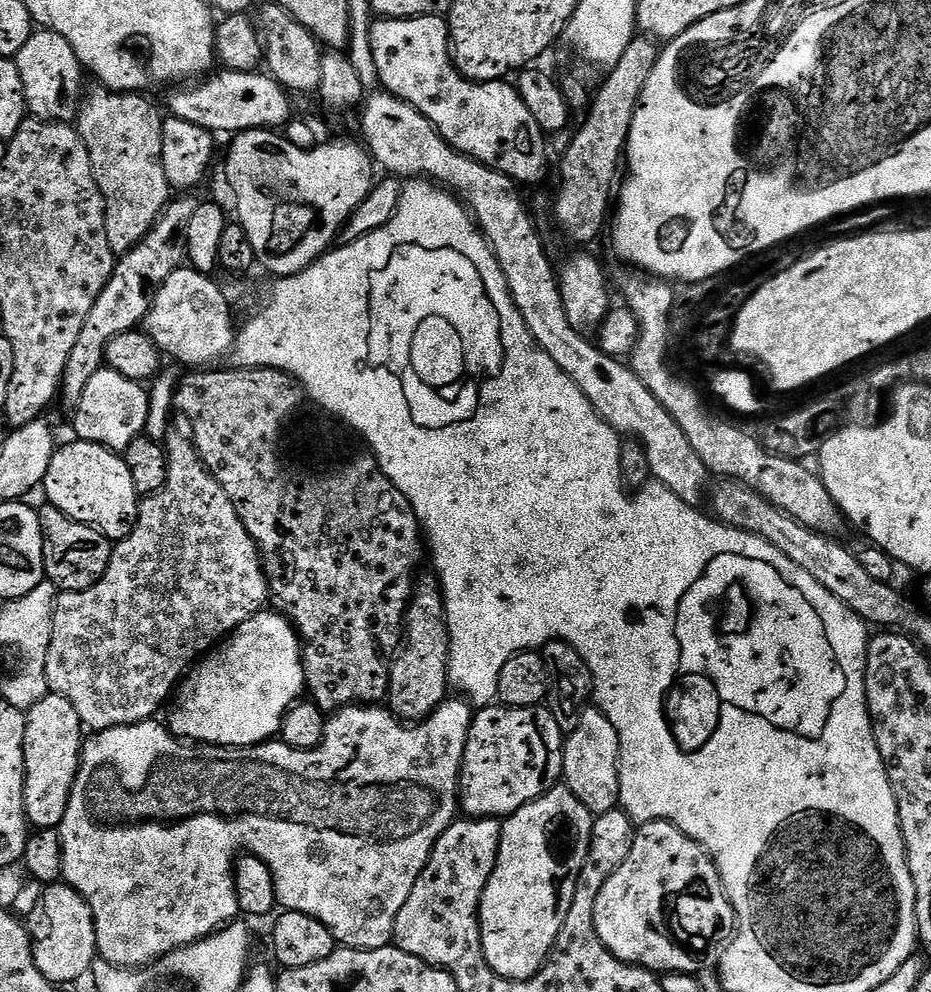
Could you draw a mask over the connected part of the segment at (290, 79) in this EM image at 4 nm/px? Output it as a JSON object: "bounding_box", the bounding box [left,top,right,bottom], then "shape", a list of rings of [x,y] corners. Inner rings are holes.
{"bounding_box":[254,2,324,93],"shape":[[[268,2],[268,5],[262,8],[255,13],[254,25],[260,32],[260,41],[264,43],[264,64],[267,75],[273,76],[283,88],[288,89],[289,93],[319,93],[324,57],[320,41],[310,30],[306,30],[306,26],[302,26],[302,22],[295,20],[275,2]]]}

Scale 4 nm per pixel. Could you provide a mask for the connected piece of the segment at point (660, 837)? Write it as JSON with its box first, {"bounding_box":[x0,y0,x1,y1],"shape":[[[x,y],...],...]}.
{"bounding_box":[594,820,736,974],"shape":[[[655,820],[637,827],[634,846],[630,850],[626,862],[622,862],[622,866],[618,866],[618,870],[614,870],[610,882],[606,882],[606,886],[602,886],[602,894],[598,894],[598,902],[594,902],[594,926],[598,930],[598,938],[602,938],[602,942],[606,946],[606,950],[610,950],[610,954],[614,954],[614,958],[618,958],[622,962],[636,964],[639,968],[646,968],[657,974],[673,972],[698,974],[707,968],[716,968],[721,958],[724,957],[724,951],[727,950],[728,944],[736,935],[736,912],[732,908],[732,903],[728,901],[728,895],[716,869],[716,864],[709,858],[702,845],[691,840],[686,834],[682,834],[682,830],[678,830],[678,826],[665,820]]]}

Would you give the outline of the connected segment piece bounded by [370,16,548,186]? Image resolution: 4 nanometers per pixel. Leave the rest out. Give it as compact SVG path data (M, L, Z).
M423 16L405 20L377 19L370 28L370 46L374 50L374 66L378 66L379 87L402 98L418 114L422 114L442 134L444 141L454 150L482 162L488 168L506 174L517 185L540 184L548 172L548 148L544 145L546 133L534 122L534 114L526 110L520 93L511 83L491 80L477 84L463 76L452 63L452 42L448 39L448 22L442 16Z

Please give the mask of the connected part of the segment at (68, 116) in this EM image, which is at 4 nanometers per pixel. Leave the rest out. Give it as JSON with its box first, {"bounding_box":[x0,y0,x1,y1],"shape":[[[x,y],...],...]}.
{"bounding_box":[14,30,86,124],"shape":[[[51,30],[33,32],[30,42],[22,46],[22,50],[14,59],[22,74],[29,113],[35,119],[54,120],[57,124],[66,124],[79,117],[82,97],[86,92],[86,73],[78,62],[78,54],[74,54],[74,46],[70,46],[70,42],[62,38],[62,34]]]}

